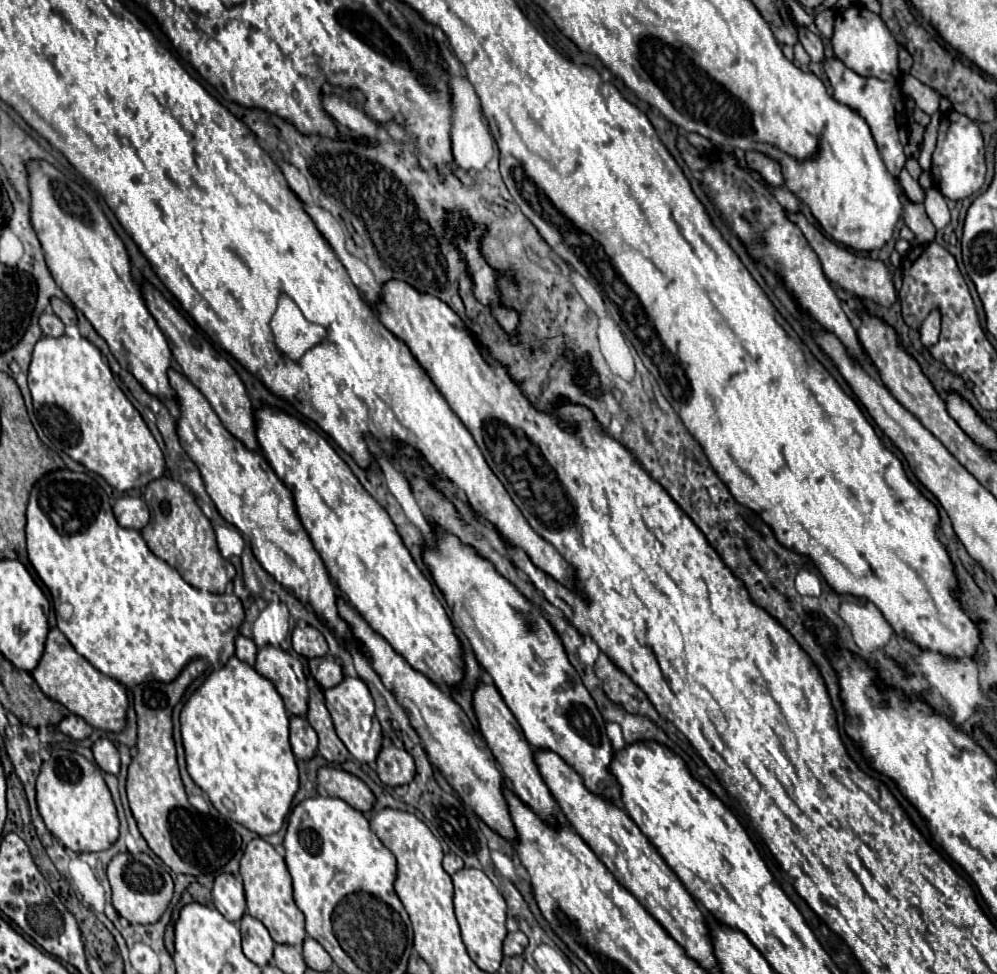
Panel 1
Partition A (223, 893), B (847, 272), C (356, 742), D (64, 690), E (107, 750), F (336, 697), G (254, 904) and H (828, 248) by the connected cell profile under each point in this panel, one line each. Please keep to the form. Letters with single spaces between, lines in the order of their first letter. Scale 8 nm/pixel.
A
B H
C F
D
E
G

